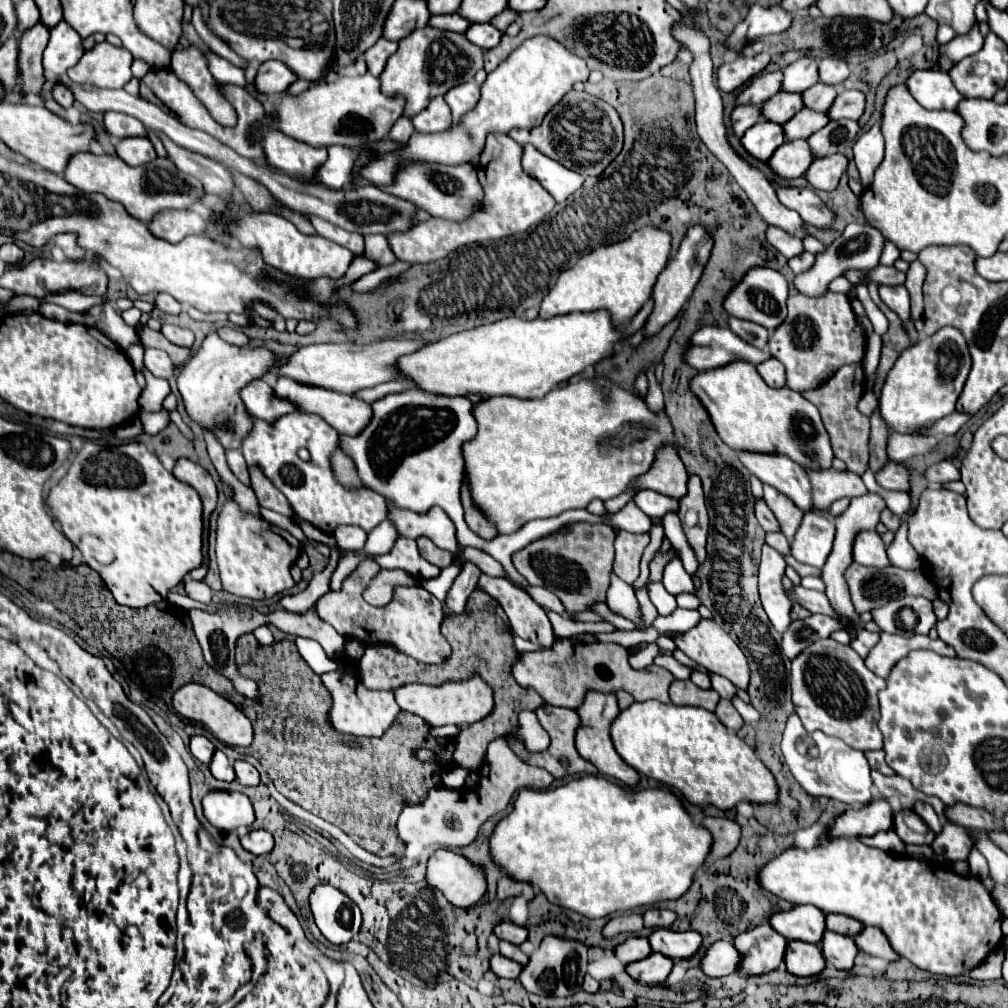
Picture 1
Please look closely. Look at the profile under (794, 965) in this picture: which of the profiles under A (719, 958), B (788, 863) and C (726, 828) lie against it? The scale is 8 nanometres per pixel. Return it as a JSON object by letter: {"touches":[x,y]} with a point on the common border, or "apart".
{"A":"apart","B":"apart","C":"apart"}

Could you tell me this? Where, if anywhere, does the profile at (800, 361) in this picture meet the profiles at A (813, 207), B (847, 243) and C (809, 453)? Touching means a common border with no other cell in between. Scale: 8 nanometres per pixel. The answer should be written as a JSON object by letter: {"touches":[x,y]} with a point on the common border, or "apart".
{"A":"apart","B":{"touches":[812,296]},"C":{"touches":[793,389]}}

